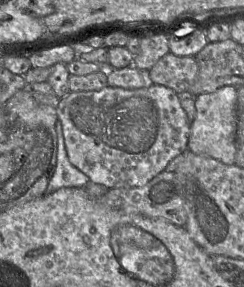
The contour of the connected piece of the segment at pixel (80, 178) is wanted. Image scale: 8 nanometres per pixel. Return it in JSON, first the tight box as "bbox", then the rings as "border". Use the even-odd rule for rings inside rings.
{"bbox":[45,119,90,195],"border":[[[59,119],[55,124],[55,129],[57,133],[56,169],[49,181],[45,195],[51,194],[63,187],[84,187],[90,181],[87,175],[70,162],[65,147],[62,125]]]}

